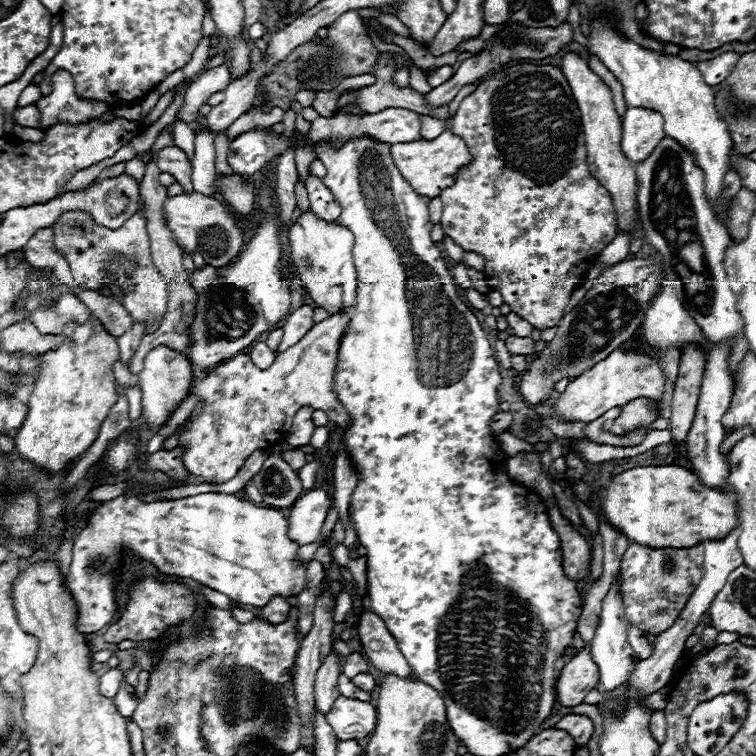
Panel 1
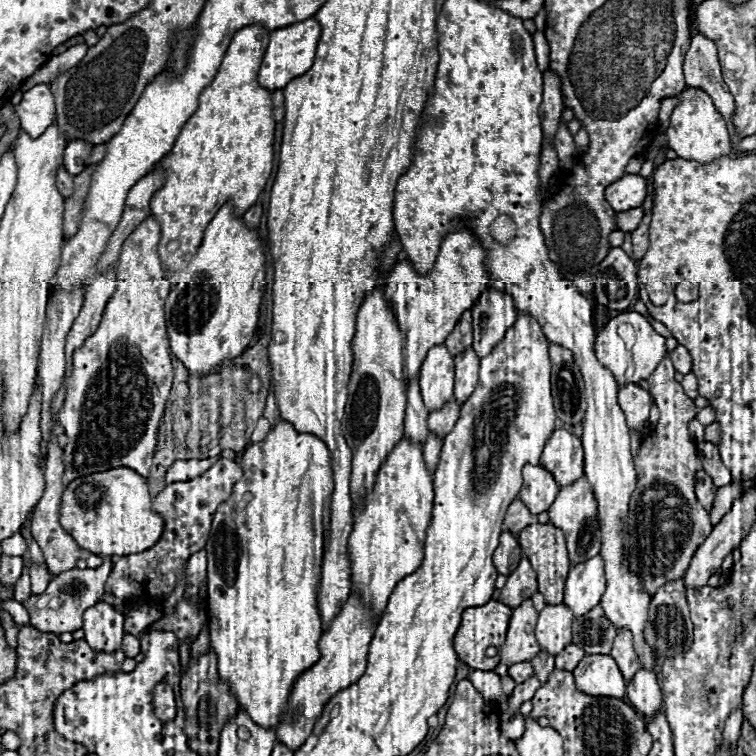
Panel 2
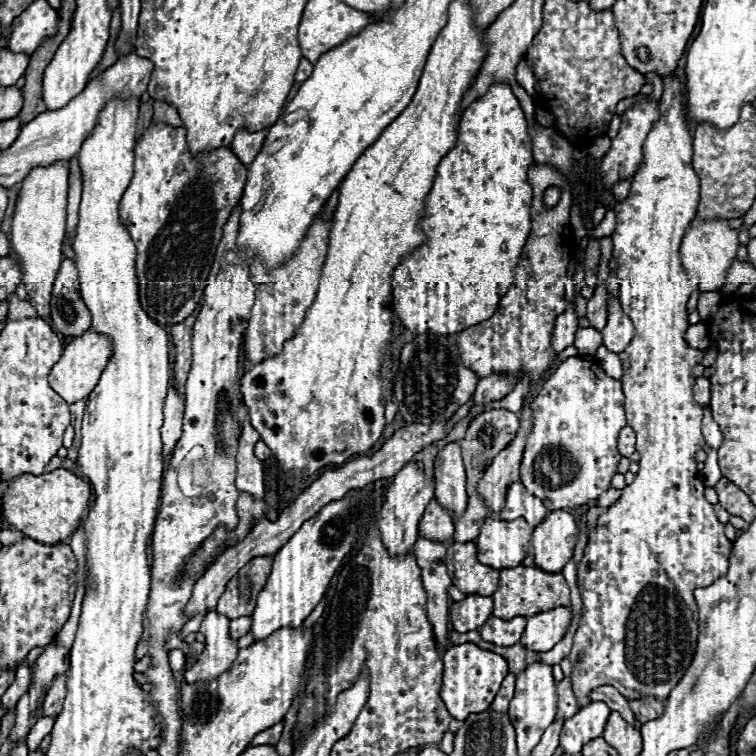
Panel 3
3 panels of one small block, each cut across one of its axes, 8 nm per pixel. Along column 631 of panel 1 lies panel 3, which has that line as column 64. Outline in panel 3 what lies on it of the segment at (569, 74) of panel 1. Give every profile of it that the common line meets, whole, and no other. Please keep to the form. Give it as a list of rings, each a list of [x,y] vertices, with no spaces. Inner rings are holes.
[[[60,160],[50,166],[32,168],[22,180],[22,188],[16,200],[10,242],[16,260],[22,268],[22,286],[26,288],[28,302],[38,310],[40,318],[48,322],[48,300],[52,294],[52,284],[56,272],[60,270],[62,240],[66,232],[66,202],[68,200],[68,162]]]

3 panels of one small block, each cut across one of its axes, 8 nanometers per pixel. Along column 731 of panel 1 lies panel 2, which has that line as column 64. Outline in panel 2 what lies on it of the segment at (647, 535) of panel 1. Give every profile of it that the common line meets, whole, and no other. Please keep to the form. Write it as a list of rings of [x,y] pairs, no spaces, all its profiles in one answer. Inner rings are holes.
[[[130,468],[94,472],[70,482],[62,496],[60,526],[74,542],[96,556],[140,554],[152,548],[162,534],[164,522],[152,512],[148,482]]]

